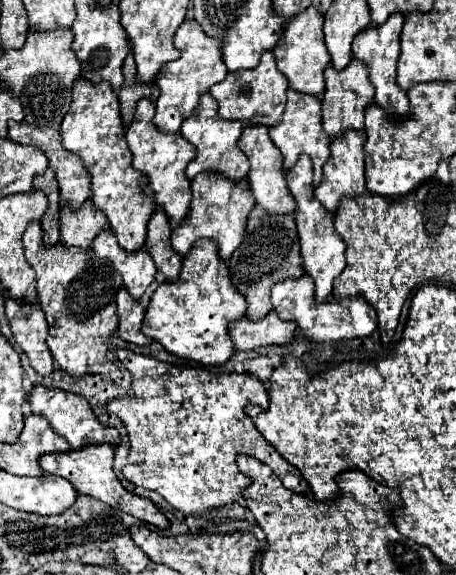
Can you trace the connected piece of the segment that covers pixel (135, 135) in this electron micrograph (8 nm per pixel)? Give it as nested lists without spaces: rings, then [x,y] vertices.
[[[140,100],[136,106],[134,120],[126,132],[126,140],[128,140],[128,146],[134,156],[132,166],[148,178],[148,186],[154,194],[154,202],[166,210],[170,228],[174,228],[186,218],[188,208],[190,208],[192,192],[190,192],[190,180],[186,178],[184,170],[186,170],[188,162],[196,156],[196,150],[190,142],[186,142],[180,136],[180,132],[176,132],[176,134],[158,132],[158,128],[152,122],[152,116],[154,116],[154,104],[148,100]]]

